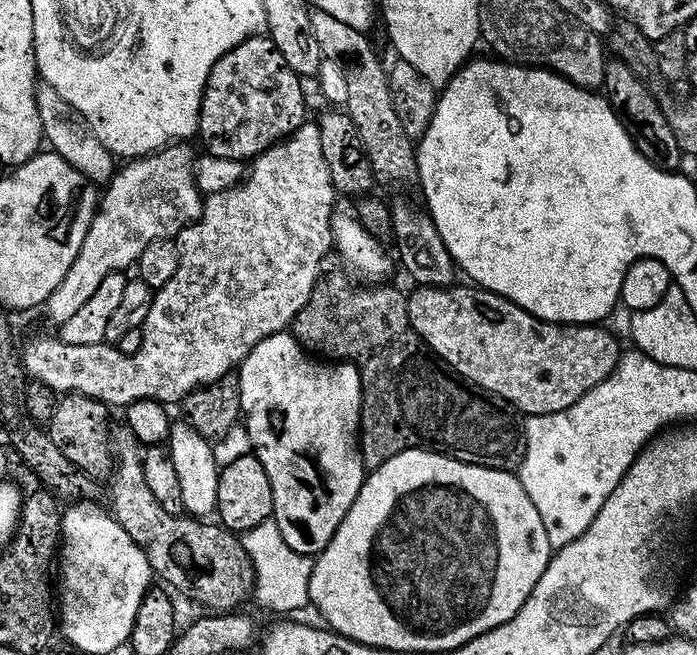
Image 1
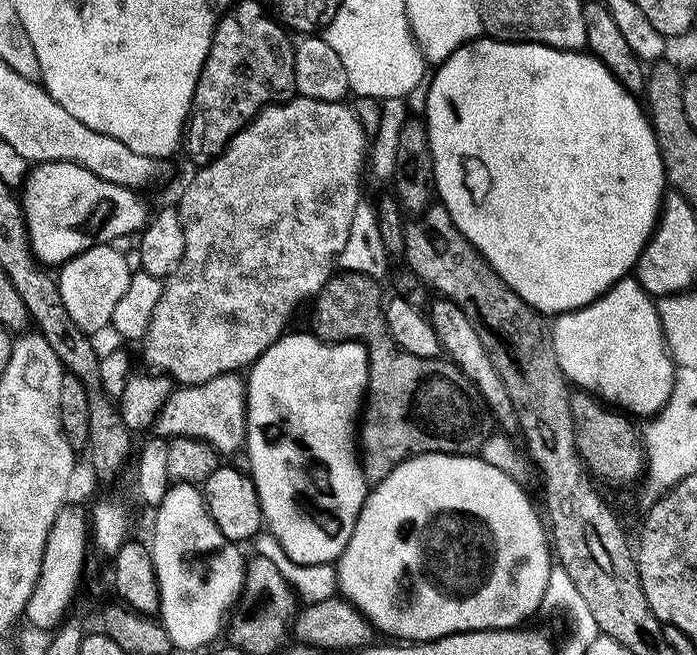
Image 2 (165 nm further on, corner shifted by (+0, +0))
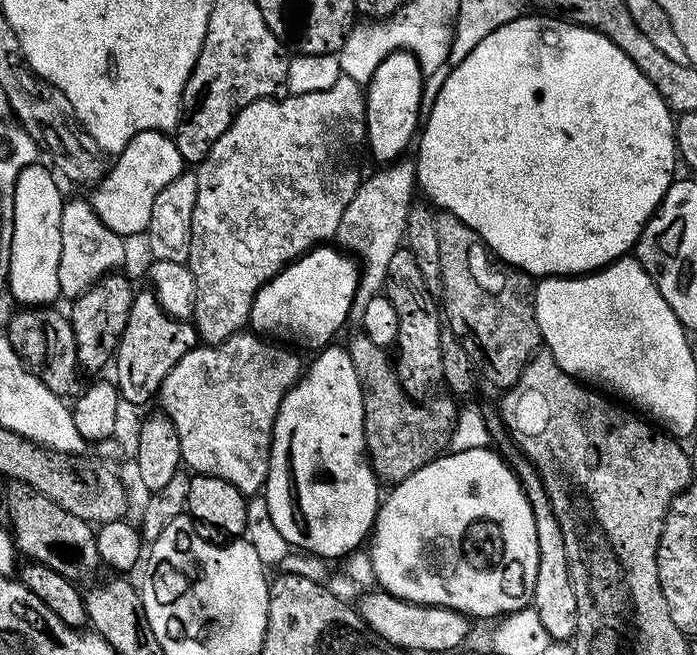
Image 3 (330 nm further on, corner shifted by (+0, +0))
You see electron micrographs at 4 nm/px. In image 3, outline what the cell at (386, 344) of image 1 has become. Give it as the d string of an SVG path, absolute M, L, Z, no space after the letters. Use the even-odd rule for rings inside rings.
M356 330L346 341L346 347L350 362L354 362L354 374L358 374L358 382L362 386L364 451L368 465L381 485L401 484L410 478L410 474L414 474L414 470L426 466L449 447L458 413L457 401L448 394L427 402L417 402L407 396L390 356L388 360L389 353L374 346L363 330Z

